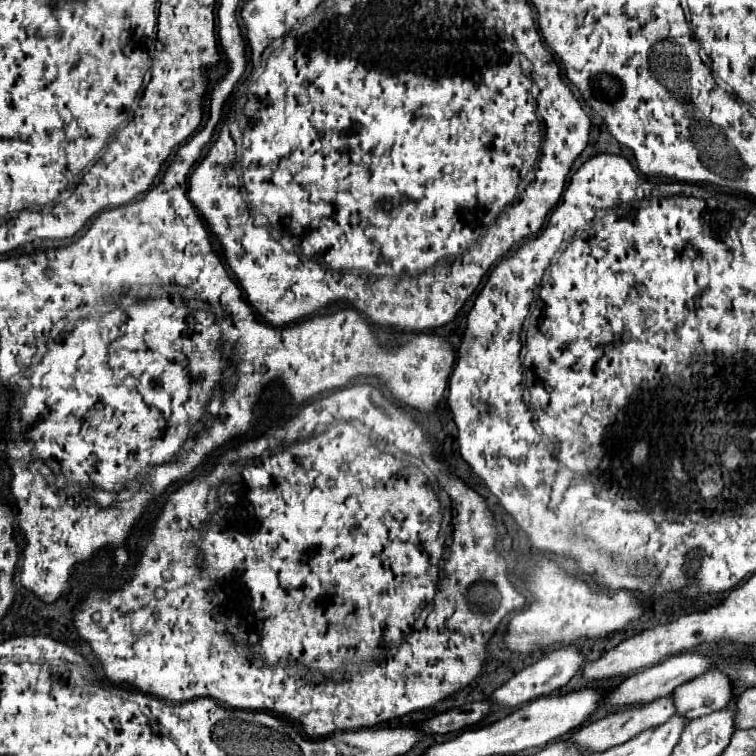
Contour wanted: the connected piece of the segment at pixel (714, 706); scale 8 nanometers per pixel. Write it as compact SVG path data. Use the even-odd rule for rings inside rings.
M718 670L704 672L698 678L678 686L672 696L676 712L688 716L690 720L722 710L736 700L734 682Z

